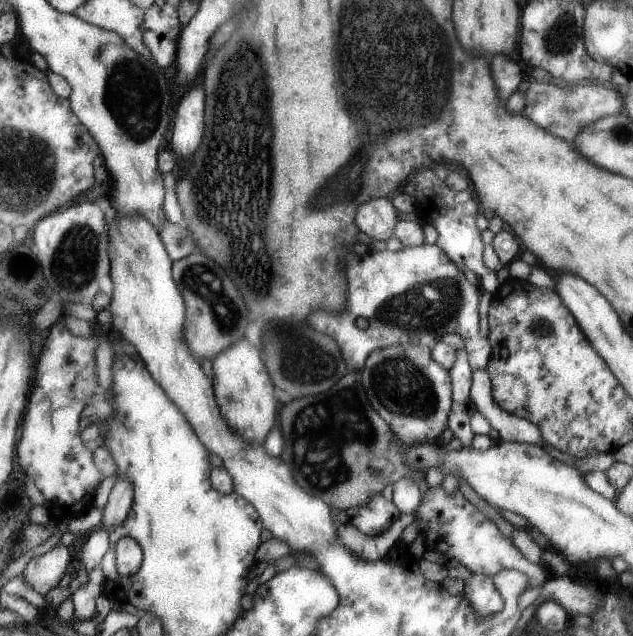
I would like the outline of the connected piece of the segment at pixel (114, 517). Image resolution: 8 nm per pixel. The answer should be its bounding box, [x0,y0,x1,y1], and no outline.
[101,477,133,529]

